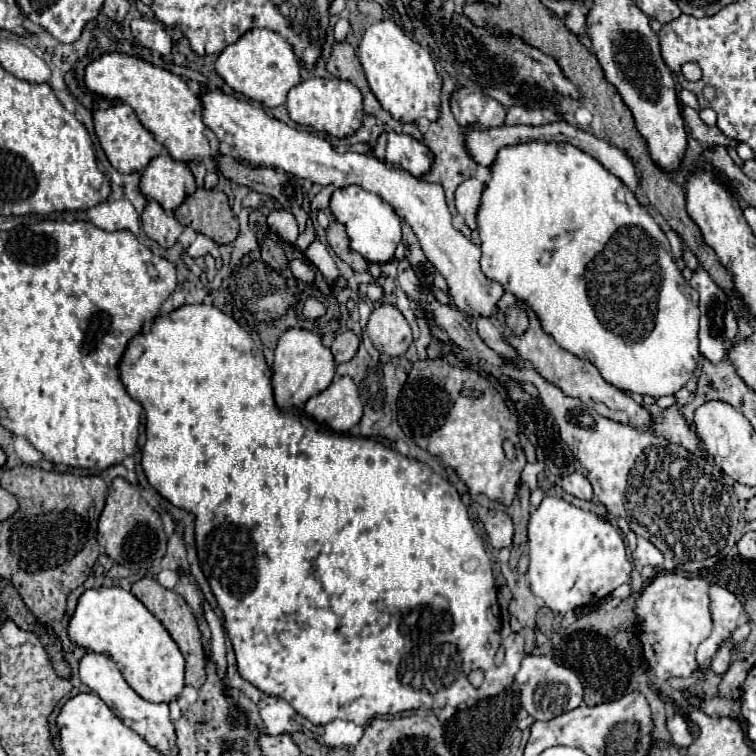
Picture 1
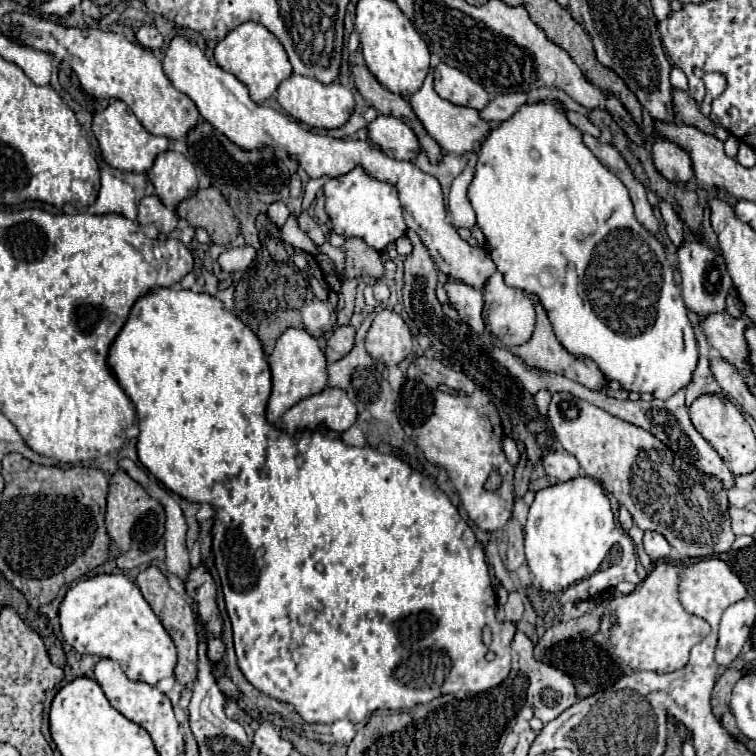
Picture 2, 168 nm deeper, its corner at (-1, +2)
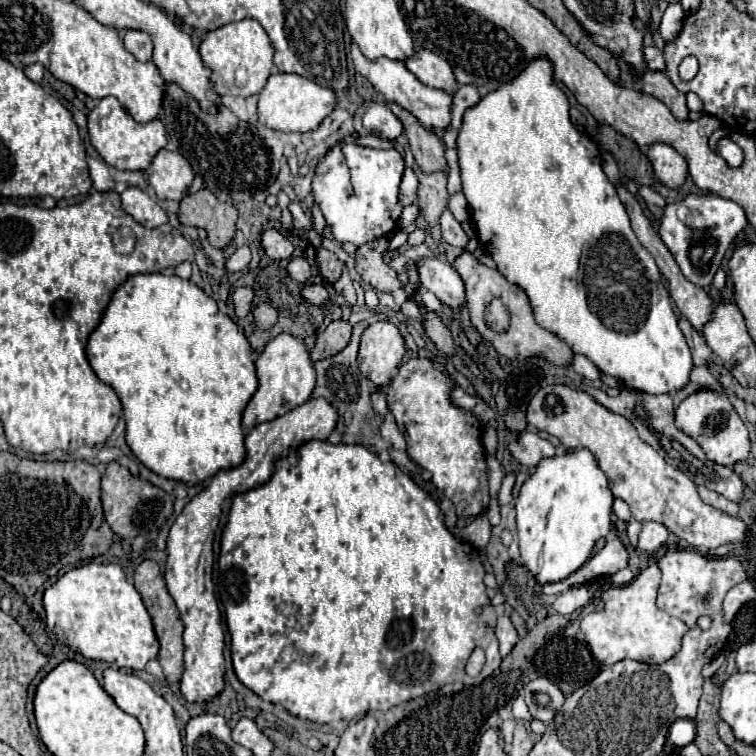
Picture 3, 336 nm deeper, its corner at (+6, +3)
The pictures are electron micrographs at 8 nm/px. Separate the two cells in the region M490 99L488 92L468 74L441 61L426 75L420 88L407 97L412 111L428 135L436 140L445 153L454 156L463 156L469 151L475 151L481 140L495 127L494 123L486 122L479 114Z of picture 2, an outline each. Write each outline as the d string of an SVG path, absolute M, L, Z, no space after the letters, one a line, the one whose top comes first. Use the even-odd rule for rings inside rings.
M440 61L432 73L434 90L444 100L480 111L491 99L468 74L444 62Z
M432 72L426 75L420 88L410 94L407 100L428 135L436 140L445 153L451 153L454 156L463 156L469 151L475 151L481 140L484 140L488 132L495 127L494 123L483 120L475 108L454 104L440 98L434 90Z

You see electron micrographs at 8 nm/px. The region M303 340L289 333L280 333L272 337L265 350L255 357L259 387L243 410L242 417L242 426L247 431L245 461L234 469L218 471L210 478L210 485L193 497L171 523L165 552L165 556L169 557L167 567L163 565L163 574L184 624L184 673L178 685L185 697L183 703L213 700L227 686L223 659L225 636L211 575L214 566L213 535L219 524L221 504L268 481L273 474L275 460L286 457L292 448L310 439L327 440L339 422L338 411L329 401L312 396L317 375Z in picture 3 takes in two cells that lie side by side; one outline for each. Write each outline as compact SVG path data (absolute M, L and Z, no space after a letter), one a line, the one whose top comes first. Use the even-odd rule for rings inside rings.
M280 333L272 337L266 344L265 350L255 357L259 387L243 410L242 426L244 430L251 430L265 421L273 421L279 415L292 411L312 397L317 375L314 361L303 340L303 338L289 333Z
M312 396L302 405L279 415L273 421L259 423L246 432L245 461L234 469L218 471L210 478L210 485L193 497L171 523L165 552L165 556L169 557L167 567L163 565L163 574L169 594L173 597L184 624L184 673L178 685L185 697L182 699L183 703L213 700L227 686L224 680L226 669L223 659L225 636L211 575L214 566L213 535L219 524L221 504L236 494L245 493L268 481L273 474L275 460L286 457L292 448L299 447L310 439L327 440L337 422L337 409L325 398Z

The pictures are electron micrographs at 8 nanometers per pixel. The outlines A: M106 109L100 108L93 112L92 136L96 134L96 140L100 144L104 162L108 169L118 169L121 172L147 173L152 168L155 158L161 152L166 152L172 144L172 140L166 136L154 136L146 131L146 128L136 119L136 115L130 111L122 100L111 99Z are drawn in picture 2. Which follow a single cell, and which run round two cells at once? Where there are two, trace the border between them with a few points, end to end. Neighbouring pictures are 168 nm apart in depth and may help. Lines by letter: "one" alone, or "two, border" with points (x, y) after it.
A: one

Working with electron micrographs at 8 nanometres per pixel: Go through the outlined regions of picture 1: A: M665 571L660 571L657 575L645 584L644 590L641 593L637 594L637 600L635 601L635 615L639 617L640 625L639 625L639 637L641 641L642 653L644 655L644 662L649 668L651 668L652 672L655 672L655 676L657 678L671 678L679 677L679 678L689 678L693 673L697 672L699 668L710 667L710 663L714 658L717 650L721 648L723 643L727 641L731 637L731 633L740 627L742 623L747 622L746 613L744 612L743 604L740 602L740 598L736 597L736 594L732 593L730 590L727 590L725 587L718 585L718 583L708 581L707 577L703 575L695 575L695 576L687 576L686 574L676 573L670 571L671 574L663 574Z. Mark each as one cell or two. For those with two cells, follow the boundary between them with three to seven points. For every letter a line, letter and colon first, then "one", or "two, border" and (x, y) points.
A: two, border (711, 582), (708, 593), (710, 597), (712, 629), (695, 652), (695, 657), (700, 667)

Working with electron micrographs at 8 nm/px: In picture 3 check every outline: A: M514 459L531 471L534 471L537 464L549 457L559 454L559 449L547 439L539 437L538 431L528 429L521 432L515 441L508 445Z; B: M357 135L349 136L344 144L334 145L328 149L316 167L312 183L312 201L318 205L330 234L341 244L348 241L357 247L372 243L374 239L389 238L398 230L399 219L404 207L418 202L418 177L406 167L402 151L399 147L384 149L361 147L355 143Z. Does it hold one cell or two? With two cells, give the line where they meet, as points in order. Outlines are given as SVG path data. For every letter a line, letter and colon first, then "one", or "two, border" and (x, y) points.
A: one
B: two, border (405, 166), (397, 192), (397, 201), (402, 208)

